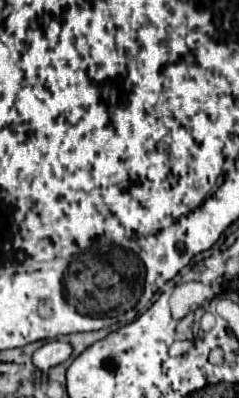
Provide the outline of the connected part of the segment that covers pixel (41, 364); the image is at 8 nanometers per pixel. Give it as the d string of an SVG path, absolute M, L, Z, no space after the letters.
M48 341L32 357L38 369L50 369L64 363L72 355L72 345L68 341Z

